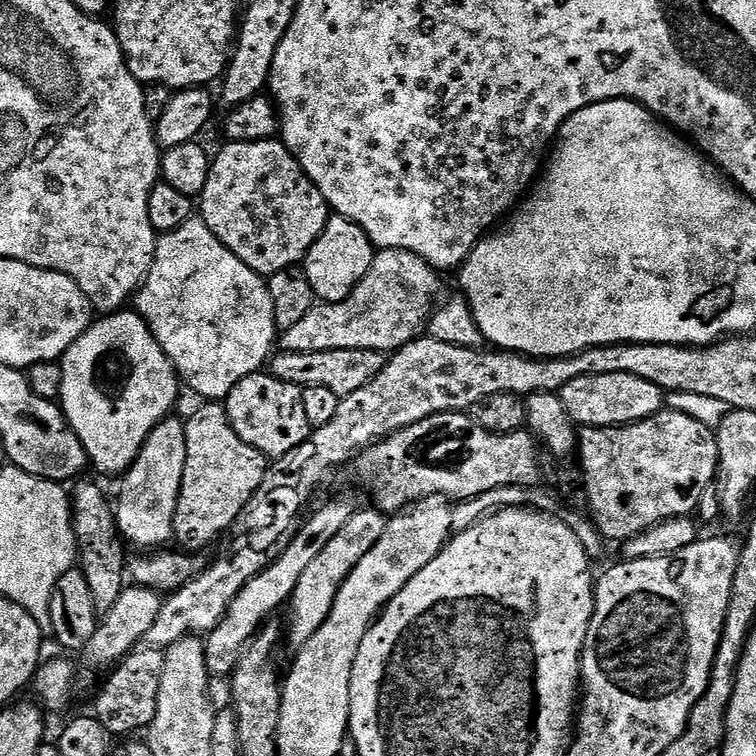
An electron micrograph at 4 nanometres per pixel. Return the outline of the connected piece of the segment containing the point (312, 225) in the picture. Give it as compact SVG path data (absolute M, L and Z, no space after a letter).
M279 139L270 140L234 140L225 143L220 153L211 157L212 168L206 178L206 186L198 197L199 219L210 226L214 238L230 250L250 270L265 278L278 274L278 270L286 270L303 265L310 246L322 234L330 215L326 198L322 198L322 190L314 186L314 182L302 170L302 166L290 154L290 150Z

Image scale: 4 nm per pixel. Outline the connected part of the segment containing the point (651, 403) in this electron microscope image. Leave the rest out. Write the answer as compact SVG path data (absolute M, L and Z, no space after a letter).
M634 374L574 378L574 382L566 382L566 386L562 386L558 395L572 423L586 428L619 428L621 424L633 424L650 418L666 404L664 389L654 382L646 382L646 378L634 378Z

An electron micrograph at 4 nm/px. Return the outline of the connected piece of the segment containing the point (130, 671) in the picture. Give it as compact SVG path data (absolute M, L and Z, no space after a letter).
M141 646L125 656L107 673L108 681L96 696L94 715L107 730L109 737L124 736L127 732L147 729L158 710L158 685L162 683L163 651L158 647Z

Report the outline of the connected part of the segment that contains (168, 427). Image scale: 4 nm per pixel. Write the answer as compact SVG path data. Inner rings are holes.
M169 418L161 420L146 438L138 458L123 473L120 497L115 497L116 527L129 545L137 544L140 550L156 550L173 539L174 514L186 466L185 421Z

